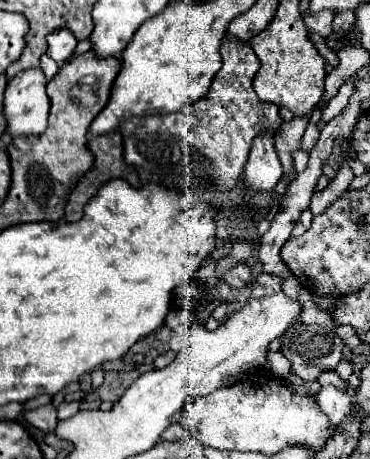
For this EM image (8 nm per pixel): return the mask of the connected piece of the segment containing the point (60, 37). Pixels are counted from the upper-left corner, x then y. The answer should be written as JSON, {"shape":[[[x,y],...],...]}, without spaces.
{"shape":[[[63,27],[63,29],[57,29],[57,31],[49,33],[47,43],[49,43],[47,55],[51,59],[55,59],[59,65],[63,65],[71,57],[71,53],[73,53],[73,49],[77,45],[77,39],[73,37],[73,33],[69,29]]]}

